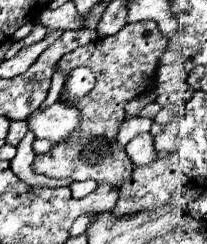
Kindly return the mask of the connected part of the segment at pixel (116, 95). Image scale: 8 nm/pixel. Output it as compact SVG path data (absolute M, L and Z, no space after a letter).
M145 20L125 24L117 34L97 38L95 42L65 54L57 62L55 70L61 70L63 76L67 78L73 68L87 66L93 70L97 82L87 96L69 102L69 106L81 112L79 128L71 132L67 140L57 142L47 154L37 154L33 160L33 172L45 174L49 178L69 176L73 180L95 180L97 184L121 186L133 172L133 162L129 160L125 148L117 142L119 126L125 120L123 106L155 86L155 72L165 48L167 38L159 32L153 20Z

